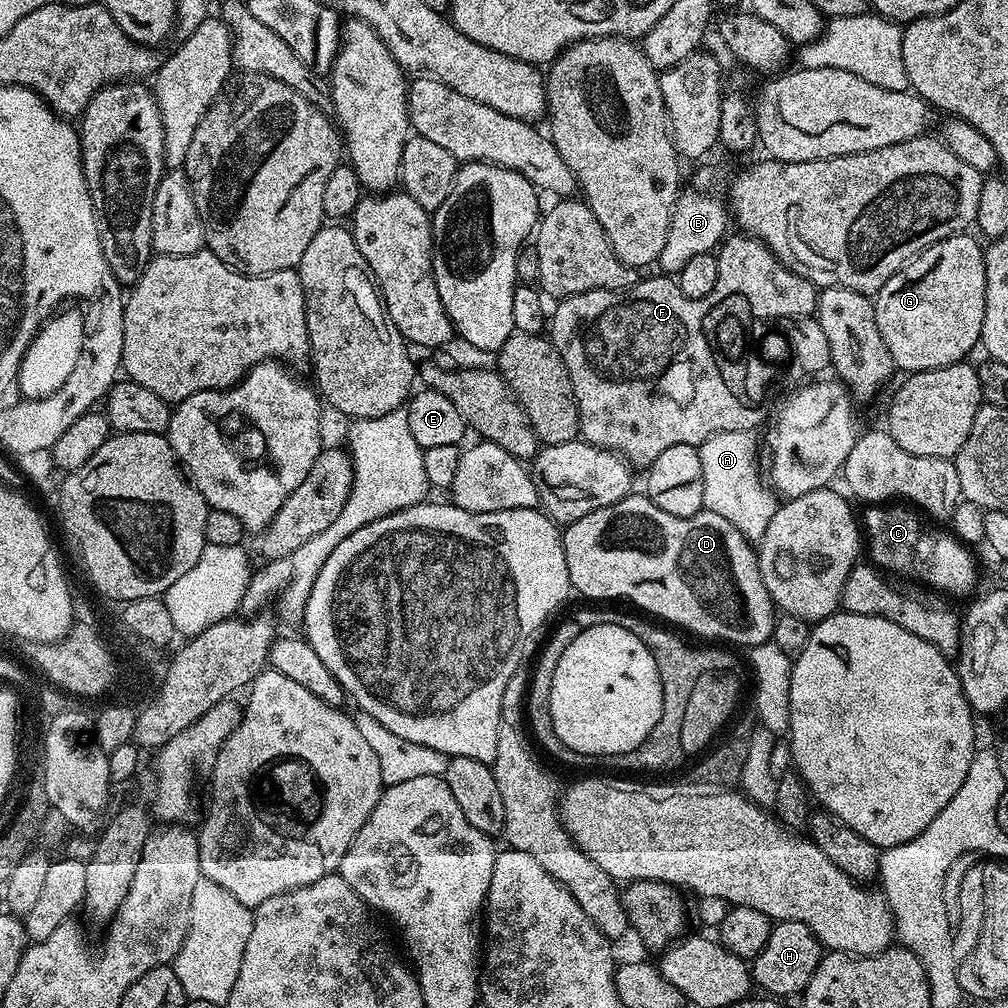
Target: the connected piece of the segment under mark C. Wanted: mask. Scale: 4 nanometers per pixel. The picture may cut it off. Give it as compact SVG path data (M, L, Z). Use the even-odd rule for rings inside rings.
M876 502L865 508L868 509L864 516L862 512L862 540L866 545L867 559L875 567L893 577L905 576L908 580L917 580L925 589L949 597L964 596L975 586L973 549L956 539L947 527L937 526L915 507L900 502Z

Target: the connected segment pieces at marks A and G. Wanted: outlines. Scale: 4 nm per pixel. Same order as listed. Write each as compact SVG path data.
M752 432L714 434L699 445L702 458L703 509L726 518L745 537L758 542L779 508L775 491L756 473L756 440Z
M972 234L947 236L937 244L931 244L903 264L886 286L875 293L878 334L882 334L882 342L886 342L886 350L890 350L901 373L932 372L936 368L967 361L968 355L980 344L982 318L986 318L986 266L982 244L968 235Z

